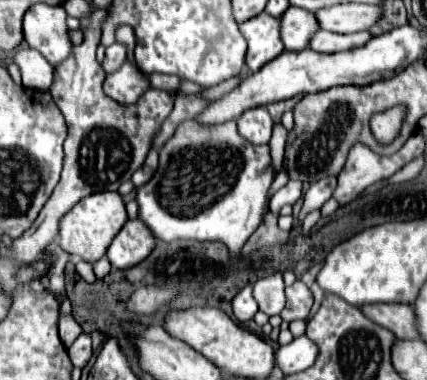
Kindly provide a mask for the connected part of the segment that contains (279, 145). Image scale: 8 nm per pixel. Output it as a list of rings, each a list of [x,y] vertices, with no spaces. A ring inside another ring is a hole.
[[[275,124],[275,126],[273,126],[273,136],[271,136],[271,142],[269,142],[275,172],[279,172],[279,168],[281,168],[283,152],[285,152],[285,144],[287,144],[287,130],[285,130],[283,124]]]

